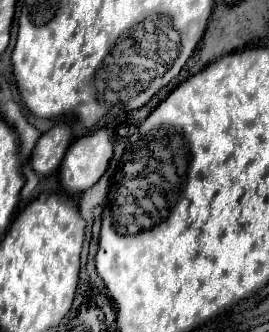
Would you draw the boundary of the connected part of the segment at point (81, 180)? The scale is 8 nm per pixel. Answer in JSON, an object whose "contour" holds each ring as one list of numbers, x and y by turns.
{"contour":[[106,129,76,139,60,165,62,187,76,195,90,189,106,171,112,159,112,141]]}

